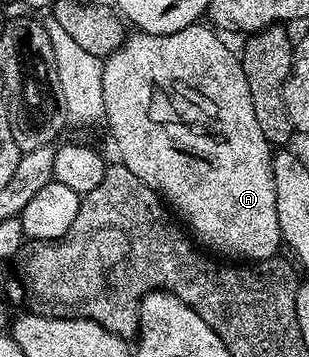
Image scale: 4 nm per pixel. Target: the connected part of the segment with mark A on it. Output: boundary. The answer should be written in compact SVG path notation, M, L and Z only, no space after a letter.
M207 23L190 25L181 31L173 31L173 35L153 35L142 31L135 31L132 34L132 37L130 34L121 43L121 47L117 47L117 51L113 51L113 55L106 57L103 62L104 118L107 129L111 132L112 139L115 140L115 149L119 152L118 160L125 167L129 167L129 171L133 171L133 175L137 175L141 183L145 183L152 191L164 198L166 204L185 222L186 228L200 242L204 241L202 244L208 250L216 249L219 253L228 253L231 256L228 258L242 259L247 263L272 260L278 254L275 252L281 249L279 224L277 223L277 187L271 166L273 146L265 139L265 135L261 135L257 114L253 112L253 95L249 95L249 83L245 83L243 62L237 56L236 50L234 53L222 41L224 38Z

